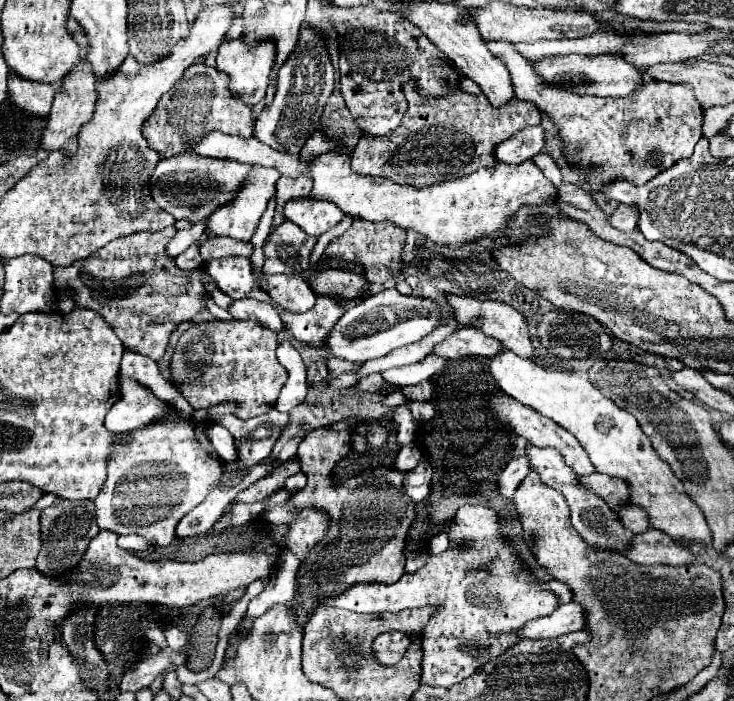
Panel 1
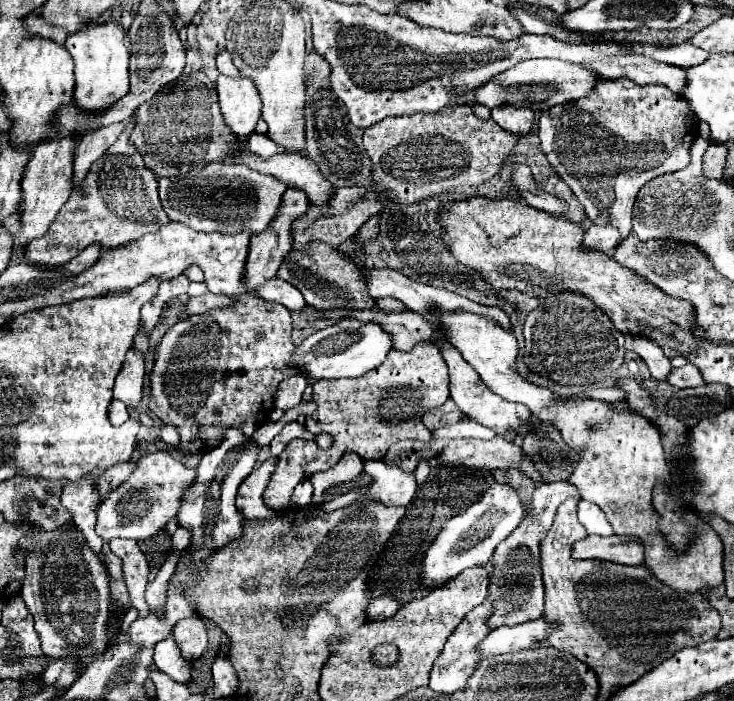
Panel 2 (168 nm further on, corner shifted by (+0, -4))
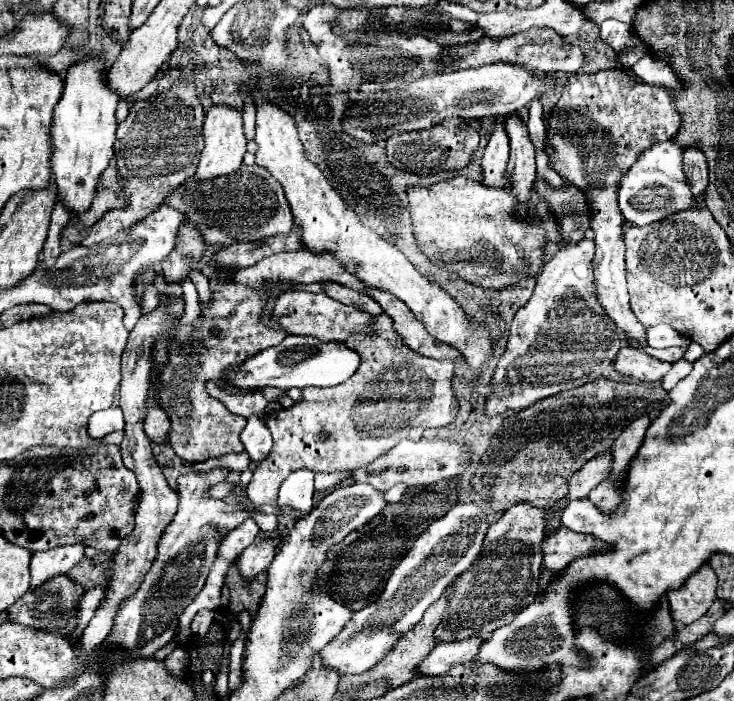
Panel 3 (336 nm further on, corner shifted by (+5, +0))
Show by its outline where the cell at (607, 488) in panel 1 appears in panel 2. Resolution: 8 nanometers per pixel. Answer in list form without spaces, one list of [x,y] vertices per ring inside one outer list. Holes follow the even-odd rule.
[[[557,481],[557,483],[541,483],[529,503],[529,513],[521,519],[517,529],[497,545],[491,563],[493,571],[489,573],[489,599],[493,601],[493,613],[487,619],[491,629],[497,627],[513,627],[525,621],[539,619],[543,613],[543,575],[541,575],[541,541],[547,537],[547,531],[551,529],[551,521],[555,519],[557,507],[567,499],[567,497],[579,497],[577,489],[567,483],[567,481]]]

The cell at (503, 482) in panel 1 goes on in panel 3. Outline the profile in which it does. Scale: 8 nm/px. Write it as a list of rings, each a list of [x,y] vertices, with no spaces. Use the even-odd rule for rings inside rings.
[[[458,503],[454,509],[450,509],[444,517],[436,519],[414,543],[414,547],[406,553],[406,557],[400,561],[400,565],[392,571],[386,589],[382,591],[382,595],[370,603],[368,607],[360,609],[354,613],[352,621],[340,631],[340,635],[336,635],[322,651],[322,663],[326,667],[336,669],[340,675],[354,675],[354,673],[364,673],[368,669],[372,669],[396,643],[396,639],[400,639],[404,633],[408,633],[410,629],[414,629],[414,625],[422,619],[424,611],[446,591],[448,585],[454,583],[456,575],[462,575],[480,555],[482,551],[482,541],[486,537],[486,531],[490,527],[488,515],[486,511],[482,511],[482,507],[478,503]]]

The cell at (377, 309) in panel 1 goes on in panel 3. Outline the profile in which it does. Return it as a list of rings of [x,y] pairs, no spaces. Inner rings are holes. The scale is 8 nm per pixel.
[[[286,335],[286,339],[276,345],[260,351],[252,359],[248,359],[244,365],[234,369],[234,375],[230,381],[236,387],[252,387],[252,389],[264,389],[268,385],[282,387],[282,389],[304,389],[304,387],[332,387],[340,385],[346,379],[350,379],[356,369],[360,367],[360,355],[358,351],[352,351],[350,347],[344,347],[342,341],[324,341],[312,339],[308,335]]]

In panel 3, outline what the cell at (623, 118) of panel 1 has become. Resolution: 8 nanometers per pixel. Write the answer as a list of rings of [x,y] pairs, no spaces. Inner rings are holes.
[[[606,69],[598,73],[582,73],[582,75],[572,75],[562,91],[562,97],[558,103],[552,107],[552,119],[548,121],[548,141],[552,143],[552,159],[550,167],[562,175],[568,183],[578,187],[586,203],[590,207],[590,225],[594,231],[594,243],[596,243],[596,253],[594,253],[594,279],[596,279],[596,295],[604,311],[614,319],[618,329],[630,339],[636,339],[642,347],[646,347],[646,329],[644,325],[632,315],[630,309],[630,299],[628,299],[628,289],[626,289],[626,277],[624,277],[624,217],[620,215],[618,207],[618,187],[622,175],[640,159],[640,153],[644,153],[652,143],[662,143],[670,141],[676,131],[680,129],[680,113],[676,111],[672,103],[672,95],[658,85],[650,85],[644,81],[638,81],[636,77],[628,75],[626,71],[620,69]]]

